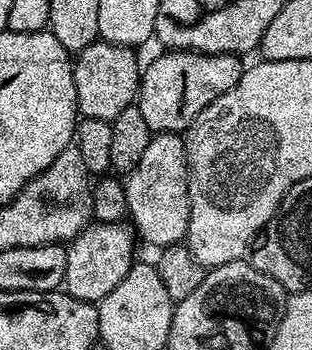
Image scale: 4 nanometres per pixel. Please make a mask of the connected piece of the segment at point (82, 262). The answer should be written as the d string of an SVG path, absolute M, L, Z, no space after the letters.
M90 223L77 235L65 248L67 254L67 270L65 271L64 291L70 296L80 300L99 302L127 278L127 274L133 269L135 257L133 257L133 240L135 232L128 223L98 224Z

